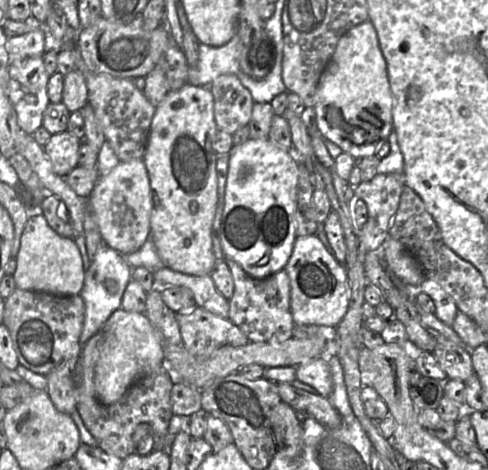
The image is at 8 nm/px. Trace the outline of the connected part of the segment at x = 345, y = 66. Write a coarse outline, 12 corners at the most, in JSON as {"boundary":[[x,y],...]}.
{"boundary":[[369,19],[339,39],[313,107],[322,137],[354,159],[394,130]]}

